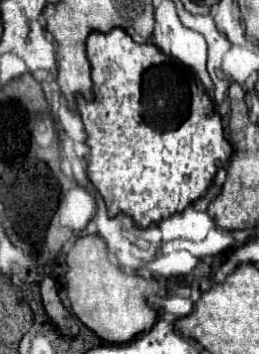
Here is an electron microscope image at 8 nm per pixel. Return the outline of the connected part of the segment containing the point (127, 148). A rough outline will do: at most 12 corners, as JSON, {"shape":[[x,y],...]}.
{"shape":[[92,32],[88,178],[148,228],[232,154],[188,66]]}

